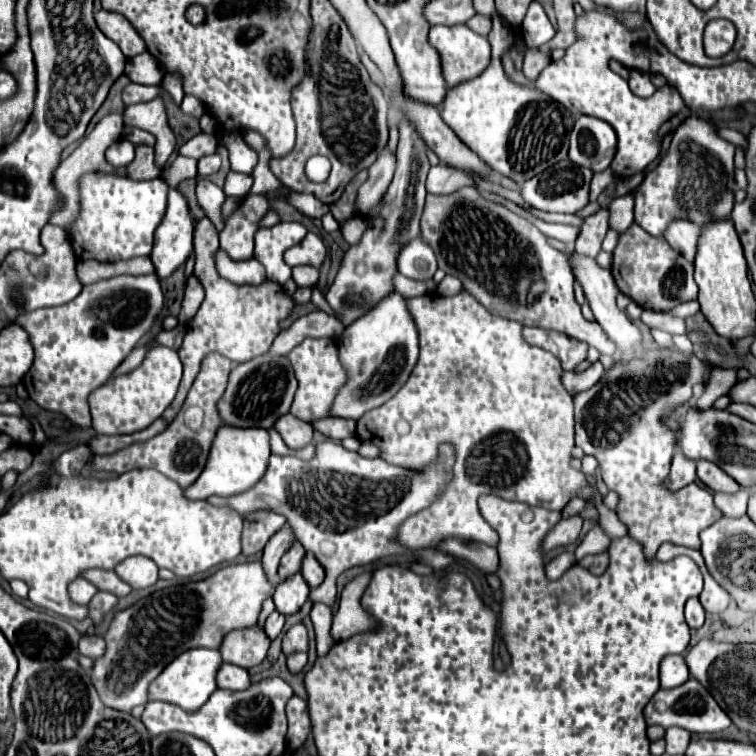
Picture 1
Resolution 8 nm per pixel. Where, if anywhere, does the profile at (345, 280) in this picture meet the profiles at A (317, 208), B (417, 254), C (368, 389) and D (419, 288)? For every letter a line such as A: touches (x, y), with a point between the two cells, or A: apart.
A: apart
B: touches (402, 249)
C: touches (372, 309)
D: touches (393, 282)

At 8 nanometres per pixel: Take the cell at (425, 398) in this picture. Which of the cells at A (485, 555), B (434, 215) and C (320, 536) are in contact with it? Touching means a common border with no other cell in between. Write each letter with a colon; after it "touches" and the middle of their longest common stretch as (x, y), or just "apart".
A: touches (466, 539)
B: touches (488, 311)
C: touches (421, 471)

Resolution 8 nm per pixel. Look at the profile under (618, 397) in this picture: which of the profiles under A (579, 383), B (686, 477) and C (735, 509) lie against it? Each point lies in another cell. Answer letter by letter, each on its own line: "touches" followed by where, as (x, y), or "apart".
A: touches (591, 386)
B: touches (668, 476)
C: touches (716, 505)

